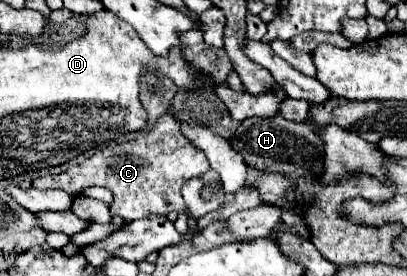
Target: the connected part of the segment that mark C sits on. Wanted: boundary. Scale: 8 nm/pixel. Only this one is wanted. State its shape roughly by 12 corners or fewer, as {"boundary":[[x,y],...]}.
{"boundary":[[165,113],[33,187],[113,193],[111,215],[187,213],[181,187],[211,167]]}

